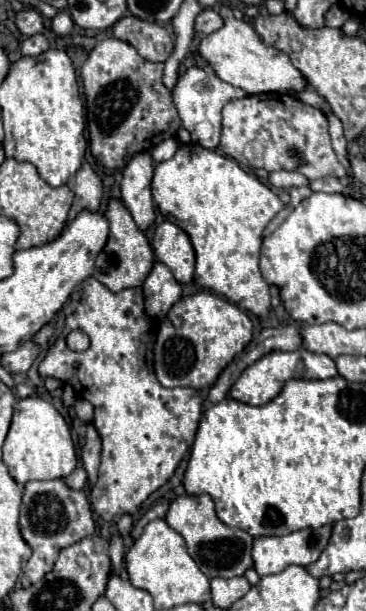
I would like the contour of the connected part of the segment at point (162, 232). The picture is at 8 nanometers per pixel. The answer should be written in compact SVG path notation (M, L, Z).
M163 221L157 229L155 229L155 235L153 235L153 251L157 255L157 259L161 263L165 263L171 271L173 271L173 277L179 281L179 283L191 283L193 279L193 273L195 273L195 251L193 251L193 245L191 245L191 239L189 235L179 229L175 223L171 221Z

